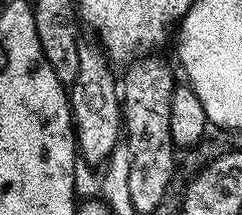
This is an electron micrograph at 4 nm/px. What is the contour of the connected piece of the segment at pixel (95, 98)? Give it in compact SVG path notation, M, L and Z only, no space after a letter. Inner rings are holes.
M82 46L79 53L79 73L68 88L67 94L80 156L90 165L101 165L119 146L119 140L122 138L123 103L119 98L118 80L117 83L113 80L114 68L108 58L94 47Z

